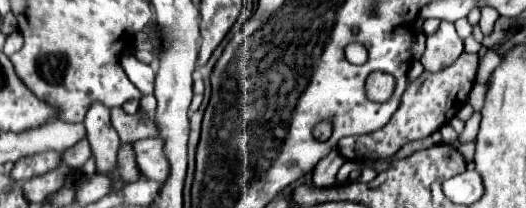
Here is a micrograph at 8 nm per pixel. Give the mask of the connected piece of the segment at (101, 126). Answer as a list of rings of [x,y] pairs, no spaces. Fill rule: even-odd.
[[[93,102],[83,124],[87,130],[87,140],[91,142],[91,150],[97,158],[97,170],[99,172],[113,170],[121,140],[111,126],[111,108],[103,106],[101,102]]]

